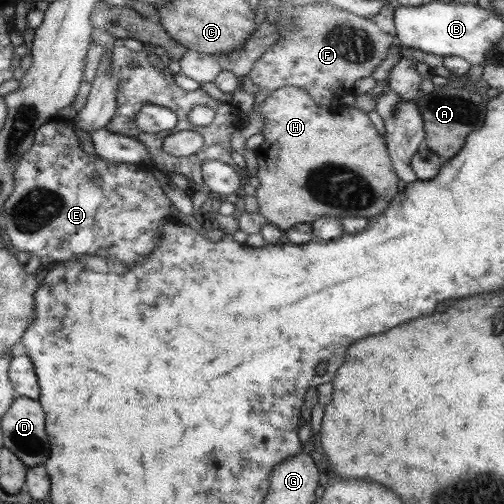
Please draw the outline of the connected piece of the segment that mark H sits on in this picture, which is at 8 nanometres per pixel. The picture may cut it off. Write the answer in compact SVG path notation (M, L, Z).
M287 86L273 91L263 99L259 112L265 124L260 132L264 140L255 150L257 156L255 198L258 203L258 213L271 226L285 231L296 224L311 224L321 216L333 216L339 219L345 216L371 218L375 214L381 214L385 206L399 192L400 180L391 166L384 138L372 125L366 112L351 105L317 106L306 92Z

